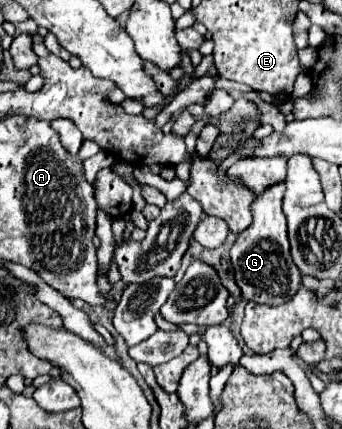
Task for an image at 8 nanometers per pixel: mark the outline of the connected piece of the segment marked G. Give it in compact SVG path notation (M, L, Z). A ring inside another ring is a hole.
M284 182L270 186L252 204L254 222L238 234L234 246L230 248L230 258L234 266L234 278L242 290L242 298L248 302L258 302L266 306L278 306L294 298L302 284L302 274L290 258L290 246L286 236L286 218L282 214L282 198L286 186Z

